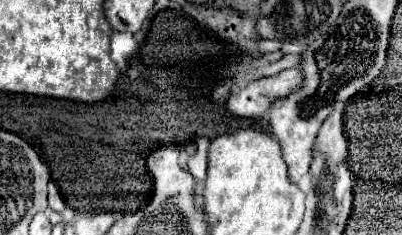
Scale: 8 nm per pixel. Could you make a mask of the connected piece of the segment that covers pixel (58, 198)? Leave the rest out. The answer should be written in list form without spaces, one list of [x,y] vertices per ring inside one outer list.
[[[51,181],[48,183],[48,204],[53,211],[63,211],[65,209],[65,201],[63,201],[63,195],[59,195],[58,187],[55,187],[55,183]]]

